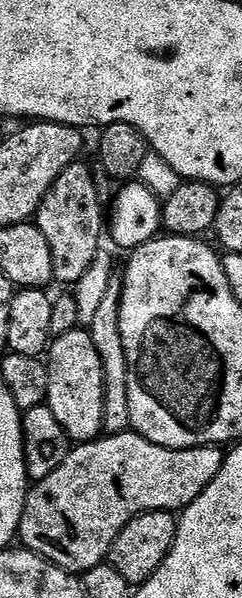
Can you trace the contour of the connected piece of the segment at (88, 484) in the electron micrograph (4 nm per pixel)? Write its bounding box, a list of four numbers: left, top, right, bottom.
[18,432,226,575]

